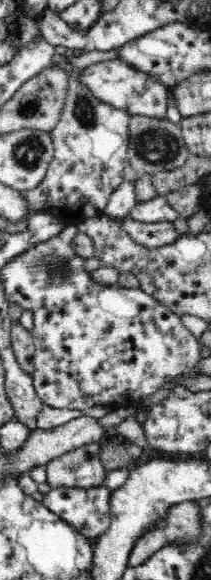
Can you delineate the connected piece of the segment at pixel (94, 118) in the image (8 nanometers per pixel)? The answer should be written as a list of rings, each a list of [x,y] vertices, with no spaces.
[[[70,68],[65,104],[57,126],[50,133],[53,143],[53,158],[49,163],[45,178],[33,190],[26,190],[22,195],[31,208],[54,215],[64,224],[77,224],[85,218],[99,215],[109,202],[111,192],[123,181],[136,182],[139,174],[129,164],[130,115],[127,111],[101,102],[80,80],[82,69]]]

